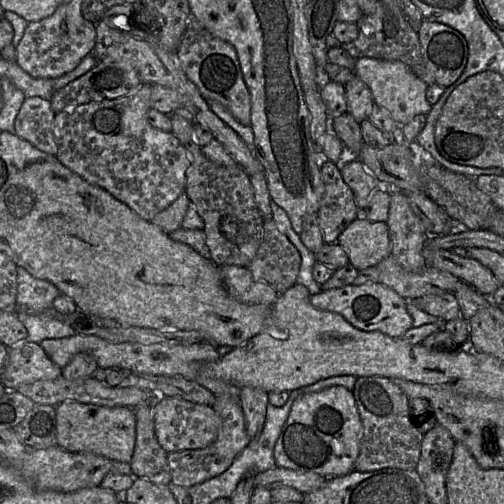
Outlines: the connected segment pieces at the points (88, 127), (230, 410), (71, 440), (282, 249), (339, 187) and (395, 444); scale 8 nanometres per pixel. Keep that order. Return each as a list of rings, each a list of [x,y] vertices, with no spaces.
[[[142,83],[134,92],[113,100],[104,100],[102,102],[90,102],[78,105],[71,109],[62,110],[55,114],[53,120],[53,135],[58,147],[56,157],[65,167],[79,175],[88,183],[99,186],[109,192],[115,199],[127,205],[141,218],[151,221],[156,214],[169,207],[186,189],[186,173],[190,166],[189,156],[186,149],[179,142],[178,138],[172,132],[160,131],[149,123],[147,113],[151,109],[150,97],[152,84]]]
[[[230,395],[215,396],[211,407],[220,419],[220,429],[216,441],[202,449],[167,453],[171,474],[170,485],[190,487],[220,475],[231,466],[235,457],[249,444],[251,439],[246,431],[240,399]]]
[[[63,401],[55,406],[56,445],[72,453],[94,453],[115,463],[128,464],[135,446],[134,408],[105,407],[77,401]]]
[[[272,219],[263,220],[256,256],[247,266],[255,280],[270,285],[278,296],[296,284],[301,257]]]
[[[322,159],[320,174],[324,193],[317,213],[319,227],[324,244],[337,243],[339,235],[360,216],[360,209],[332,161]]]
[[[381,376],[357,377],[351,391],[363,425],[360,452],[354,470],[371,472],[384,468],[416,469],[423,434],[409,419],[409,398],[391,379]]]

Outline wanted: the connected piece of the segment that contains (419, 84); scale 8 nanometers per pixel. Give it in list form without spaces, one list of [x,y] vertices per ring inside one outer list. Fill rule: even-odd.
[[[370,57],[356,59],[355,75],[370,89],[374,103],[384,109],[399,126],[407,124],[417,115],[426,115],[432,105],[426,99],[426,85],[411,69],[400,61],[387,61]]]

